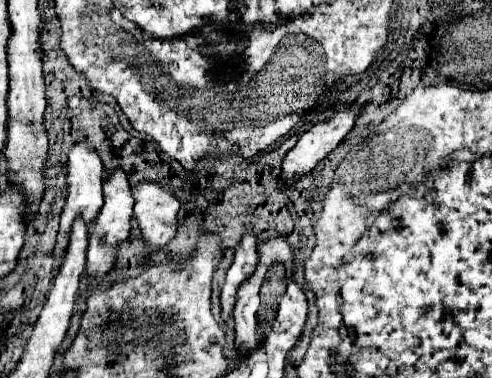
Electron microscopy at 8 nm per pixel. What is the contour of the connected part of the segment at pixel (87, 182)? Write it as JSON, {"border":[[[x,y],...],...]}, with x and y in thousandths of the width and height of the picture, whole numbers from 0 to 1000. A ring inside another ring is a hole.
{"border":[[[157,373],[140,405],[136,484],[140,484],[140,516],[136,516],[136,542],[124,563],[124,601],[120,601],[116,648],[112,648],[112,680],[120,680],[120,685],[128,685],[128,675],[136,664],[144,595],[148,595],[152,574],[165,574],[181,595],[185,585],[193,585],[201,553],[209,548],[209,437],[205,437],[205,421],[197,415],[197,405],[177,394],[173,373]]]}

